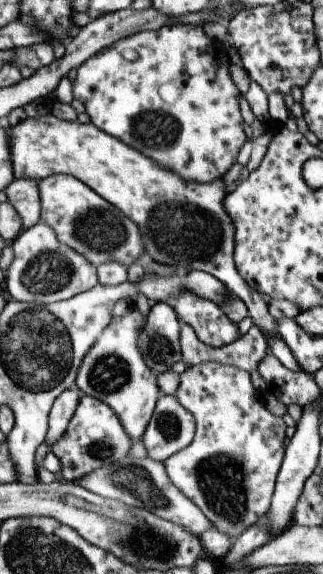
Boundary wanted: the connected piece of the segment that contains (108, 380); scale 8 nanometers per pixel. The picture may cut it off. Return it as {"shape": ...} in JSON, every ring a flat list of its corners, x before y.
{"shape":[[133,308,125,316,111,318,109,324,83,356,76,373,75,385,83,395,91,396,115,412,125,434,133,442,140,439,154,412,156,401,161,396,157,376,147,368,139,353,139,332,145,317]]}

